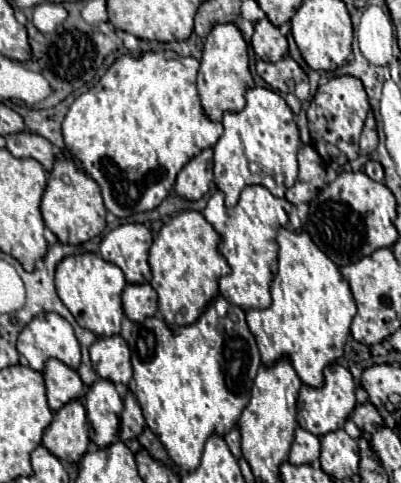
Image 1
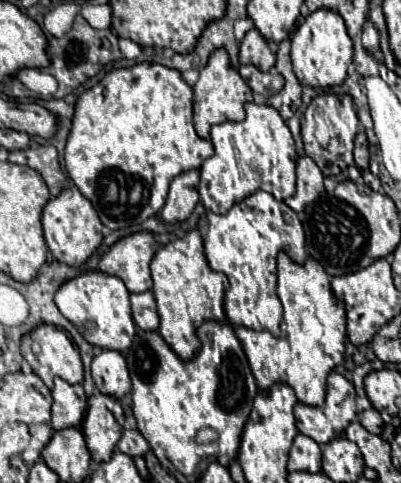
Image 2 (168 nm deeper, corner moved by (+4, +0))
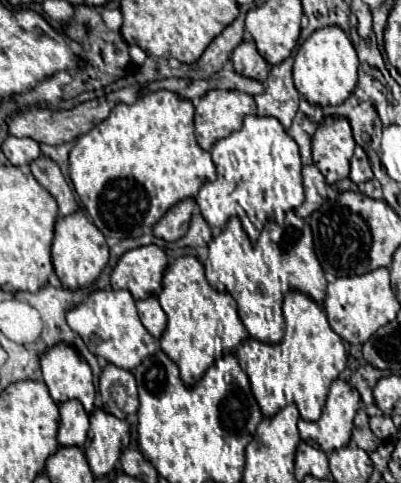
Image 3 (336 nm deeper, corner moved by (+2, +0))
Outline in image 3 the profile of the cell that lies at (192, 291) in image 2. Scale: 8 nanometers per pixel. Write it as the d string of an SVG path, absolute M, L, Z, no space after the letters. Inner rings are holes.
M179 256L163 274L163 290L157 296L167 314L167 328L159 340L163 352L179 366L181 380L191 386L213 360L225 352L235 352L237 344L249 336L237 316L237 304L227 290L215 290L203 272L203 264L195 256Z

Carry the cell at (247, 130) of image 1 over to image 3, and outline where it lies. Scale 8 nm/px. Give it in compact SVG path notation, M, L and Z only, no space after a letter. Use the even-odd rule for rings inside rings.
M245 116L241 130L213 144L211 156L217 166L217 180L205 180L197 194L197 204L209 226L225 228L227 220L237 216L249 226L251 232L247 234L255 242L267 218L283 224L285 212L303 202L299 148L275 116Z

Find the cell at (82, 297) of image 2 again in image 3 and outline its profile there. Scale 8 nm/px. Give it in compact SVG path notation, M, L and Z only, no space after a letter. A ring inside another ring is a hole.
M105 288L91 292L81 304L67 310L67 324L85 340L85 346L95 356L103 356L107 362L125 370L135 368L145 356L151 356L157 350L155 338L149 336L137 316L135 298L129 290Z

